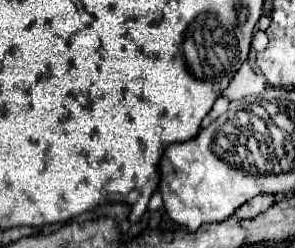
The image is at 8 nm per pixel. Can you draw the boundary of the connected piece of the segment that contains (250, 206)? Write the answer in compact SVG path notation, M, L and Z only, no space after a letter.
M270 194L256 196L256 198L252 198L250 202L246 202L244 206L240 206L240 208L234 212L234 216L236 216L236 218L242 218L242 220L246 220L246 218L256 218L258 214L266 212L272 204L274 204L274 196L270 196Z

